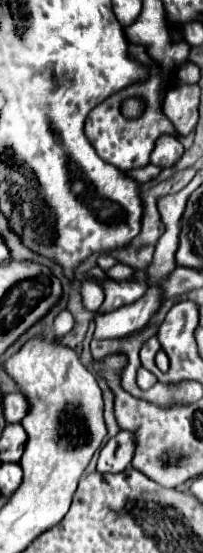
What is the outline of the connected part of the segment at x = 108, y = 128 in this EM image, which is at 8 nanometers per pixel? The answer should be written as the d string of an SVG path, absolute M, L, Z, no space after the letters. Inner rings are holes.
M130 43L128 55L146 69L148 79L146 81L136 81L136 83L120 89L118 93L110 95L106 101L102 101L100 105L96 105L90 111L90 115L88 115L86 123L84 123L84 133L86 133L88 141L92 143L92 147L96 149L98 157L104 159L106 163L112 163L120 171L132 171L132 169L138 169L138 167L146 167L150 163L150 153L152 153L152 149L156 145L154 141L160 135L178 137L174 125L160 111L164 95L166 95L166 91L170 87L170 81L164 77L162 65L148 55L148 51L146 51L144 45ZM126 97L142 97L146 101L146 111L142 113L142 117L138 117L138 119L126 119L126 117L122 117L122 113L120 113L120 101L126 99Z

